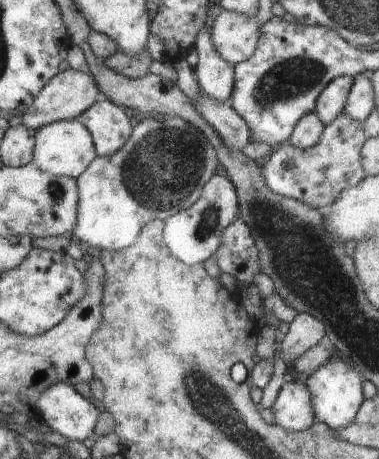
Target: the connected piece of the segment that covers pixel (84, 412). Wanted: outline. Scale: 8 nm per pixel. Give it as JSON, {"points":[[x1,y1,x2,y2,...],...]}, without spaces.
{"points":[[54,382,38,396,40,417,53,431,78,441,92,436,100,412,93,399,84,398,66,382]]}

